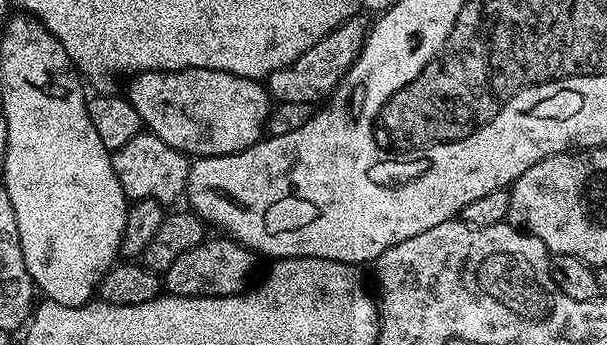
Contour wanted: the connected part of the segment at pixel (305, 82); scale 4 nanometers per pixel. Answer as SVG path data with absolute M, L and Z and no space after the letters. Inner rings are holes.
M353 16L336 30L330 31L314 48L306 48L294 64L286 68L278 68L273 74L269 74L266 79L266 89L276 102L289 102L290 104L302 104L310 102L319 103L327 99L332 91L339 86L344 74L358 60L358 56L364 47L364 39L368 36L370 29L369 19ZM320 98L320 99L319 99Z

